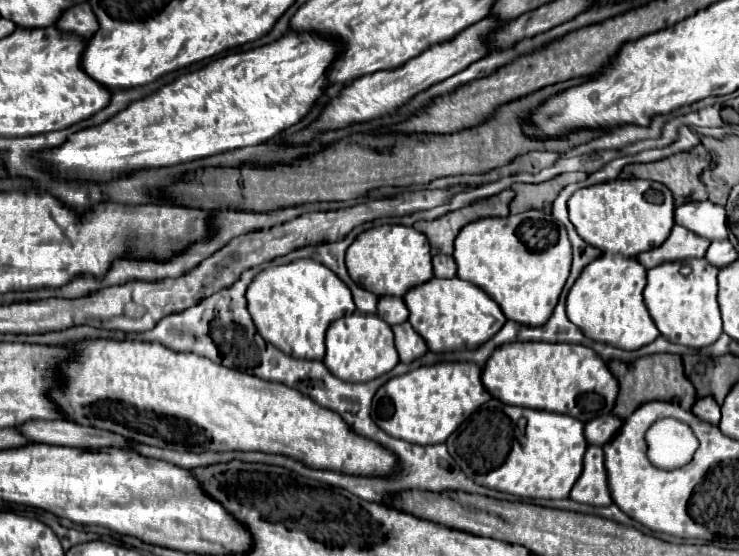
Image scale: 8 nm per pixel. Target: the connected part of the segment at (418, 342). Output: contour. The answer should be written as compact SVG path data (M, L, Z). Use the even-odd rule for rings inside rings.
M408 321L394 325L392 331L394 331L394 345L396 345L396 351L398 351L402 363L412 363L414 359L422 357L428 351L426 343L412 329L412 325Z

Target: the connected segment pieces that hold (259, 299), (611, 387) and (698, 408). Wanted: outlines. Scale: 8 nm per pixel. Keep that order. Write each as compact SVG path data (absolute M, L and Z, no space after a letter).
M296 259L288 265L264 269L246 291L248 311L258 333L296 359L324 359L324 333L332 321L356 311L346 285L314 259Z
M510 343L496 349L482 369L482 383L494 399L542 411L558 411L588 423L608 413L618 397L618 381L602 357L576 343Z
M702 397L702 399L698 399L694 403L694 407L692 407L692 413L696 417L700 417L702 421L712 423L712 425L716 425L720 421L720 417L722 417L720 415L720 405L714 401L714 397Z

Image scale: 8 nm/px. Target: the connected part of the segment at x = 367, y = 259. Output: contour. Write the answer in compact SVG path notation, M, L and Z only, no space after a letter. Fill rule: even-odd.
M382 225L368 229L356 237L346 251L346 267L350 277L366 291L382 295L402 297L408 289L422 285L434 277L430 261L430 245L426 235L414 227L404 225Z

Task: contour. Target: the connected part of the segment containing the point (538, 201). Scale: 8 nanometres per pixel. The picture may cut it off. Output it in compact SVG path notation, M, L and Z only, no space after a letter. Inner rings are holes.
M564 173L558 175L546 183L538 183L538 185L526 185L526 183L514 183L512 191L516 193L516 197L510 203L510 213L522 213L528 209L538 209L544 213L550 213L554 199L558 197L558 193L570 185L570 183L578 183L584 181L586 175L584 173Z

